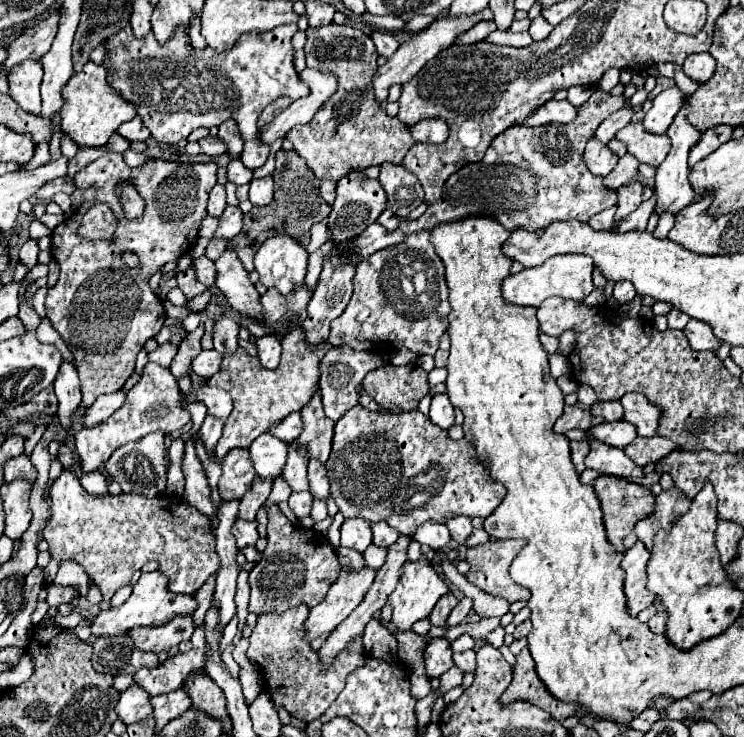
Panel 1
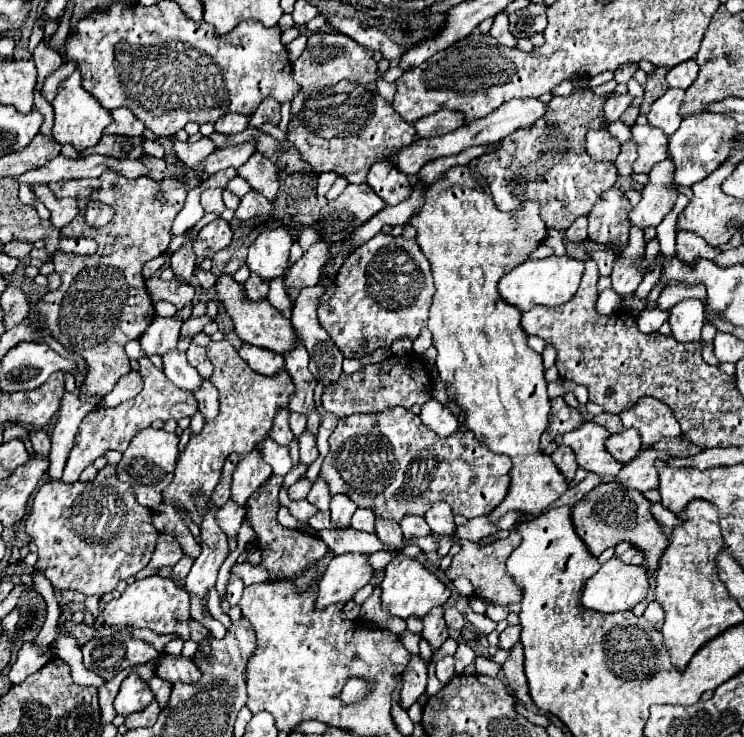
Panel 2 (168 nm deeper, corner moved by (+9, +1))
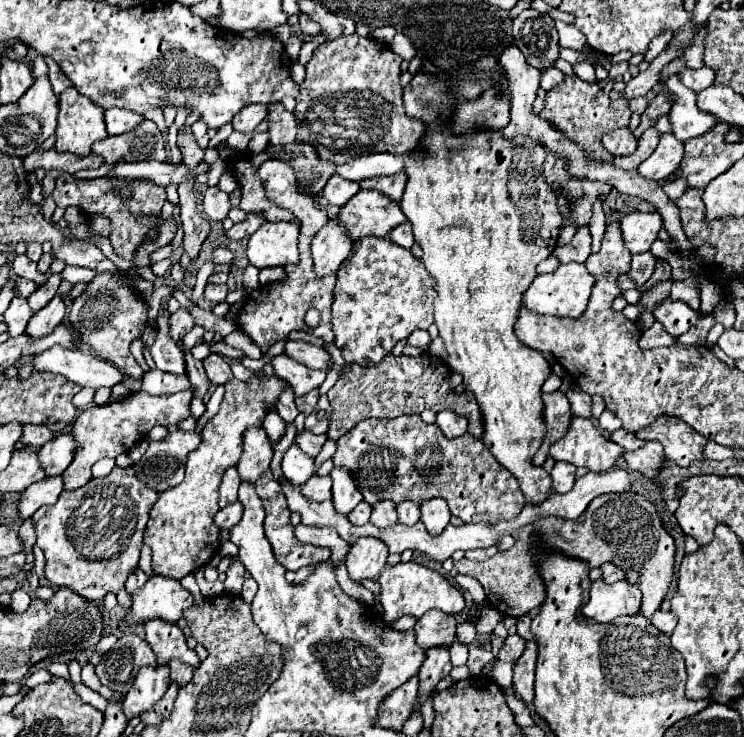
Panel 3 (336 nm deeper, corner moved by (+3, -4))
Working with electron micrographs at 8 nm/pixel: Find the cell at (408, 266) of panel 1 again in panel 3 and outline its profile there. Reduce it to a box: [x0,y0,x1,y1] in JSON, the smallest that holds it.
[332,237,434,367]

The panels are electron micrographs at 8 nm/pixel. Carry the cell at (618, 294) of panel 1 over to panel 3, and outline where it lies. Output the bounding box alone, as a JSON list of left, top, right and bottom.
[628,251,656,287]

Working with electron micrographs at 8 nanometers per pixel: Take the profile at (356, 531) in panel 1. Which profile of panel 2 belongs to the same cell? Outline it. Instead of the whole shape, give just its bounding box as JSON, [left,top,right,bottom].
[330,494,358,528]

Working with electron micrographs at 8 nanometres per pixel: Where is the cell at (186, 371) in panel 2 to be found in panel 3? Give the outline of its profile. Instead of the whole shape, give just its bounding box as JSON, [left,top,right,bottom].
[150,305,186,375]

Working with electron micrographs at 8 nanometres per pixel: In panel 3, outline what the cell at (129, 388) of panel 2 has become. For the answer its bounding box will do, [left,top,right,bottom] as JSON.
[142,369,194,395]

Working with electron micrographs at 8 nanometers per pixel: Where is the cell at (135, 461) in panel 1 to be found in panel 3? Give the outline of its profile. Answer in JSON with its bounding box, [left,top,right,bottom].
[134,431,202,493]

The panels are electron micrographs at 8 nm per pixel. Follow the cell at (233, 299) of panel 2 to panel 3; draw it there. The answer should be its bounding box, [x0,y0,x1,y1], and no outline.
[286,341,330,371]

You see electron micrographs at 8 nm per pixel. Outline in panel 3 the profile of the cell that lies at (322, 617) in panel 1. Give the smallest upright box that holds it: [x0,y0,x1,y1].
[346,537,388,583]

